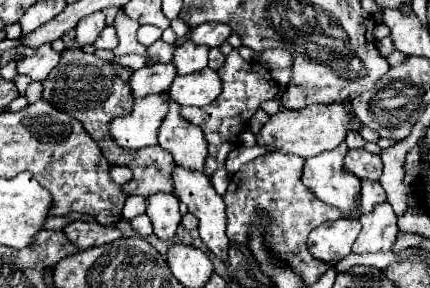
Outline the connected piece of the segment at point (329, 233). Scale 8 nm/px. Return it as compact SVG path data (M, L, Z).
M341 218L335 222L325 222L309 234L307 248L309 248L309 252L313 252L315 258L335 266L339 260L343 260L347 254L351 254L351 246L353 246L359 230L361 230L361 224L357 218L355 220Z

